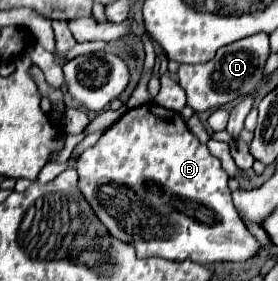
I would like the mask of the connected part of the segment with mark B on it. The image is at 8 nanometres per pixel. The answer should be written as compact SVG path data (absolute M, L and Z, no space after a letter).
M145 103L145 105L139 105L135 109L129 109L117 123L113 123L103 135L101 139L83 151L83 155L79 157L77 165L75 165L75 171L79 173L79 185L81 187L81 193L85 195L85 199L89 201L89 205L93 207L97 219L101 219L101 223L107 227L107 231L115 237L115 239L121 239L123 243L131 243L137 251L137 257L163 257L163 259L177 259L177 261L183 261L183 259L191 259L191 261L197 261L197 263L219 263L219 261L245 261L249 257L255 255L255 251L259 249L259 243L255 241L255 237L247 231L247 227L241 223L241 217L237 213L237 209L233 207L233 201L231 201L231 191L229 191L229 177L225 175L223 167L221 167L221 161L217 157L213 157L207 149L207 145L199 143L199 139L187 129L183 117L175 111L169 111L157 103Z

